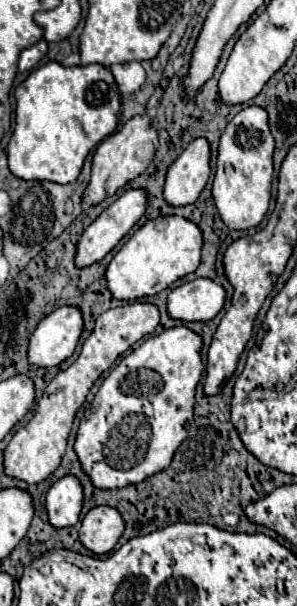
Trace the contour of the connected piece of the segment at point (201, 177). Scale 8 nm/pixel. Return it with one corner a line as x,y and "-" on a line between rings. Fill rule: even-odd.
204,137
194,139
172,163
166,175
164,197
170,205
194,203
210,177
210,145

